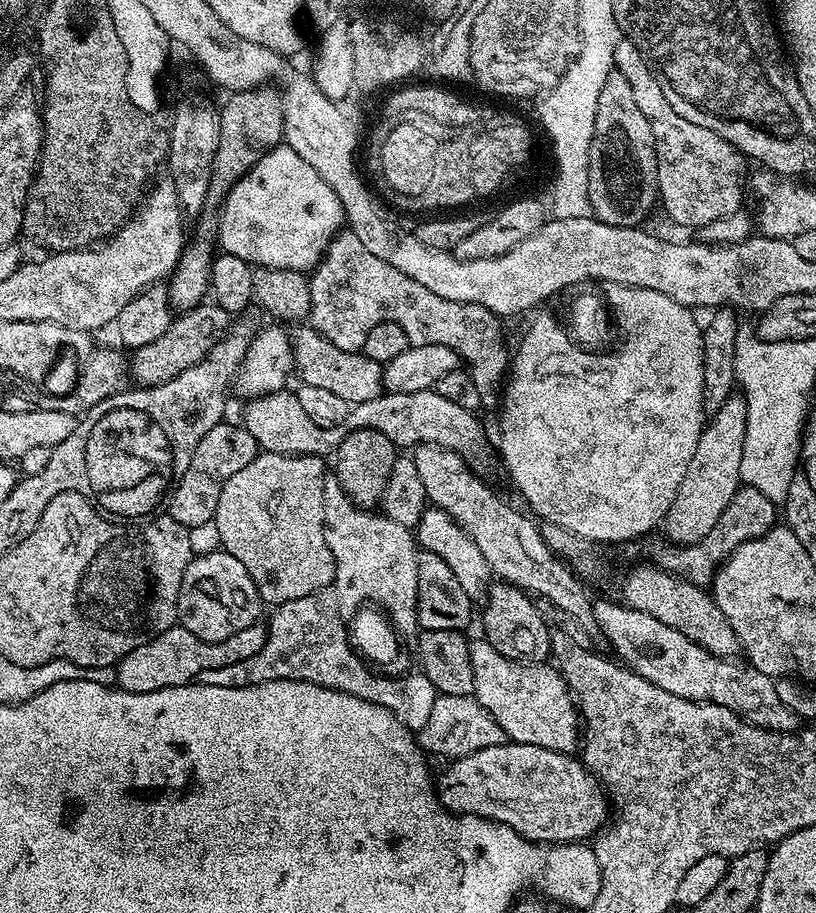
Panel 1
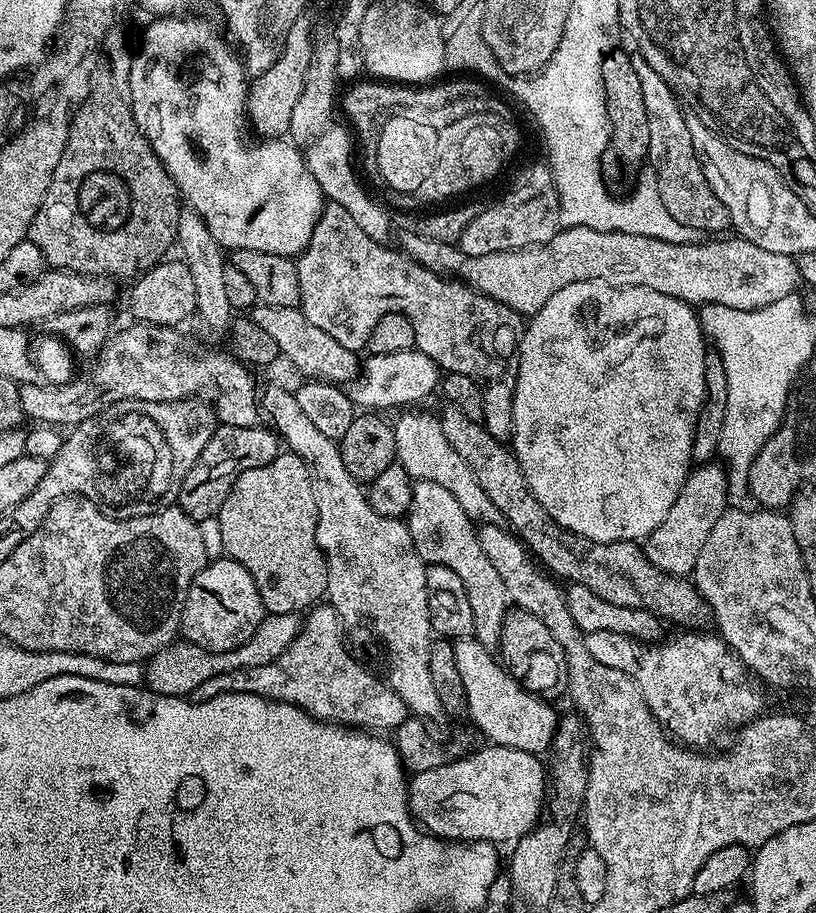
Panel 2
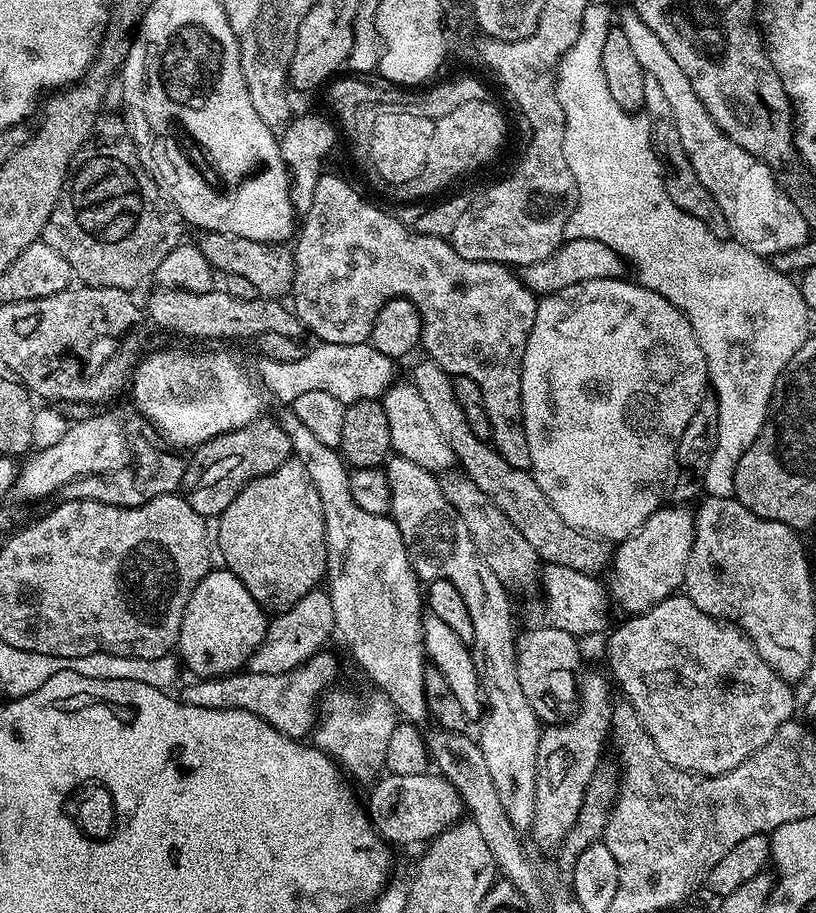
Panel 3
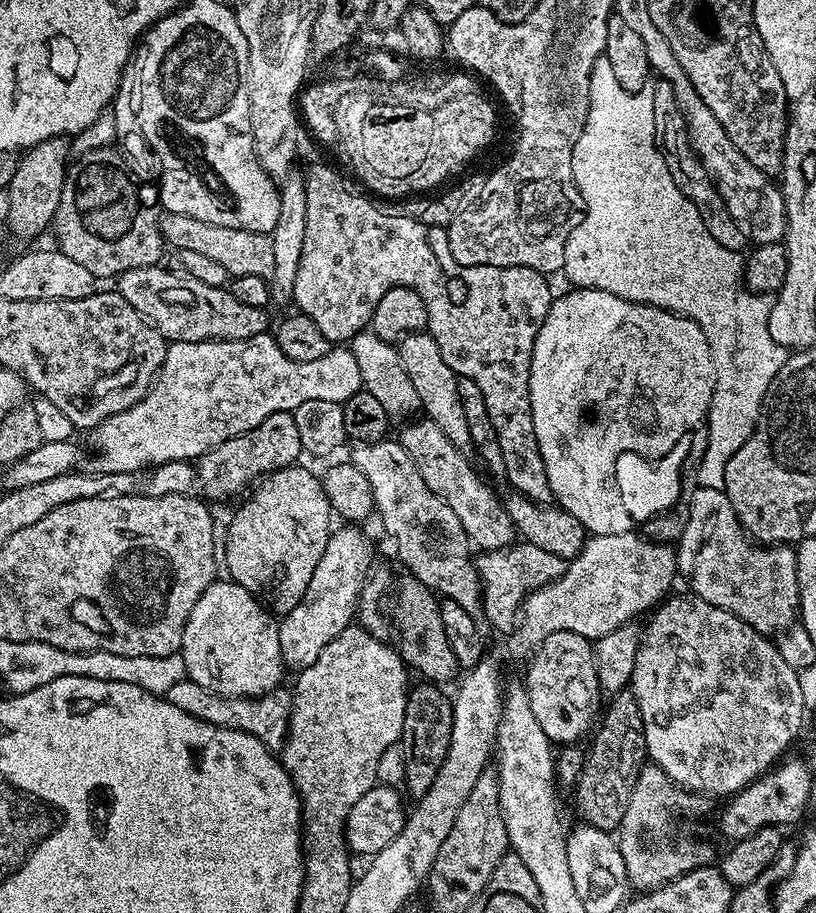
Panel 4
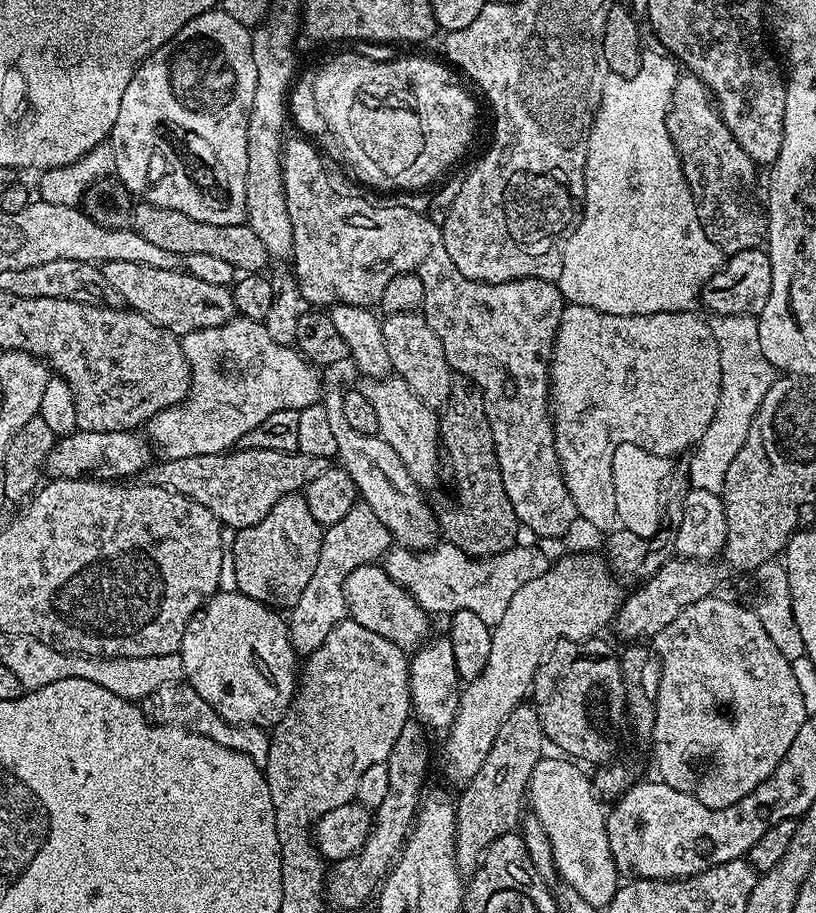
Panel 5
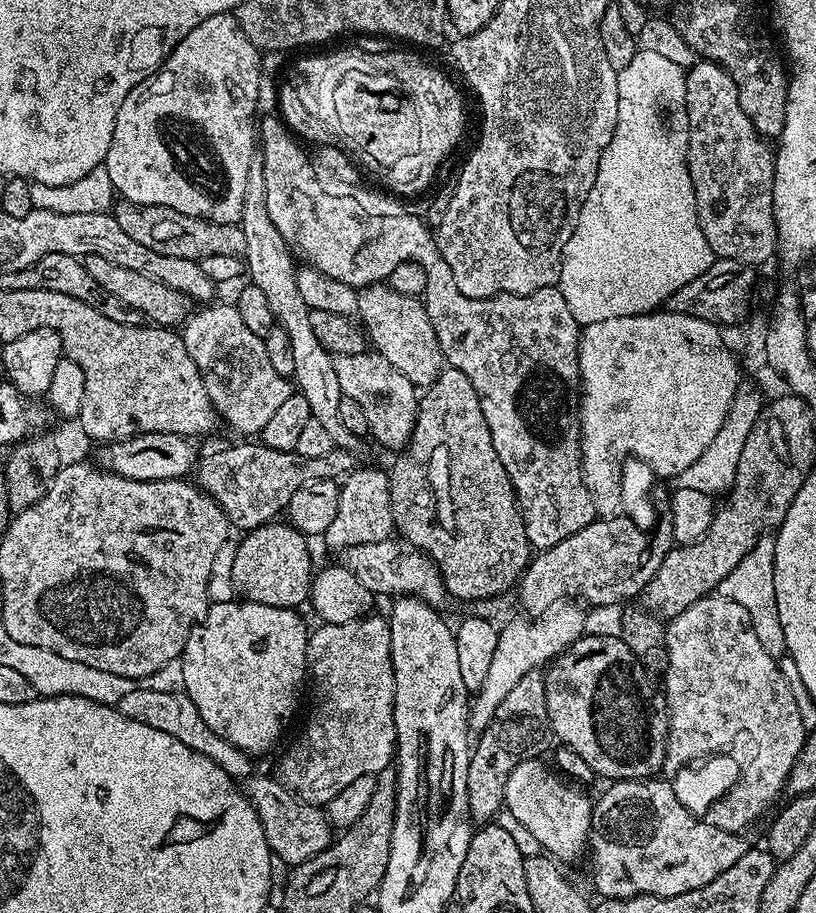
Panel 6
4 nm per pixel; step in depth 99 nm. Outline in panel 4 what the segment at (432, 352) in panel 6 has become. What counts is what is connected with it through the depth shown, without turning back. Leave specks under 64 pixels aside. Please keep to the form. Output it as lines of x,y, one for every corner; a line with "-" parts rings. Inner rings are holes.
426,330
415,332
399,341
398,351
402,358
402,366
406,366
406,374
410,374
410,383
420,399
423,415
433,420
442,430
442,434
446,434
446,438
454,442
456,448
471,449
470,426
466,426
466,410
458,394
458,377
454,370
450,370
450,366
446,366
446,358
442,358
438,342
434,342
434,338

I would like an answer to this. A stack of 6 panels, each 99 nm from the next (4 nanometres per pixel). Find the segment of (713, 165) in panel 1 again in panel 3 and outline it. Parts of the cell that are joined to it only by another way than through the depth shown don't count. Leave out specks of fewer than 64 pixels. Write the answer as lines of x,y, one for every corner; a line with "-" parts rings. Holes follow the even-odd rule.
645,75
644,81
646,82
646,94
644,95
643,111
655,121
654,147
670,169
665,171
664,181
670,198
674,198
674,206
678,206
686,214
694,214
694,218
698,218
698,222
705,224
719,240
729,239
728,223
726,214
722,214
722,206
718,206
718,202
714,202
710,190
706,190
706,186
702,186
702,182
698,182
698,174
692,172
692,164
688,161
688,155
682,150
682,142
678,138
676,127
672,125
670,102
666,102
666,97
662,95
662,86
658,86
657,80
650,75

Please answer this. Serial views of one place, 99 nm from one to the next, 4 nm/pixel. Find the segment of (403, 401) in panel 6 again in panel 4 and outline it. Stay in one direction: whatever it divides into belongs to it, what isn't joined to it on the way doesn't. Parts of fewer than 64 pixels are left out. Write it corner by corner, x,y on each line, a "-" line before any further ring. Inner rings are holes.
416,418
411,421
409,428
404,428
398,435
398,443
410,454
418,474
422,474
422,482
446,502
458,514
458,522
462,522
462,530
466,530
469,541
481,553
493,552
499,548
506,548
517,539
518,533
514,522
510,518
503,499
492,493
487,482
472,469
465,453
442,434
440,427
433,420

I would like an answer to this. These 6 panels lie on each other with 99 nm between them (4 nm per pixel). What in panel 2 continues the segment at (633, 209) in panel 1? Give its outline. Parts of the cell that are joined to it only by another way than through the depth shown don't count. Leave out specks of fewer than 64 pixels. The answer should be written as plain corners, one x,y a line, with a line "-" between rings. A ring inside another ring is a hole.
620,51
606,53
602,62
602,86
612,137
608,139
604,159
600,161
600,171
604,173
604,179
608,182
628,179
631,181
641,171
639,168
645,167
650,142
650,126
646,122
646,102
642,102
642,85
638,82
638,73
634,71
632,56

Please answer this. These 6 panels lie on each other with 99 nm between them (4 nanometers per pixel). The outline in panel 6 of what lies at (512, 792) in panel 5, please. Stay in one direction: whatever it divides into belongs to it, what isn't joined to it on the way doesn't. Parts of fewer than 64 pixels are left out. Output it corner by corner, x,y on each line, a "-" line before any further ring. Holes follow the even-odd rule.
537,670
521,678
502,698
494,718
479,733
477,742
470,752
468,762
468,805
473,821
488,822
504,808
506,782
523,760
543,757
548,743
553,743
552,723
546,710
546,686
544,672
-
493,815
493,816
492,816

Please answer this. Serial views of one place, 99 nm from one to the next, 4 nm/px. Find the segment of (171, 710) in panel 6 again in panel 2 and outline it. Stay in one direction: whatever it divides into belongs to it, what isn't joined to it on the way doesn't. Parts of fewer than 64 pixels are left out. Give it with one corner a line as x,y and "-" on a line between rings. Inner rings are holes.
321,602
307,613
302,630
274,664
254,666
218,674
210,682
202,682
191,699
209,700
227,692
249,692
267,700
281,700
308,712
316,719
365,730
394,730
410,713
406,702
394,694
383,679
371,676
344,645
345,625
336,609

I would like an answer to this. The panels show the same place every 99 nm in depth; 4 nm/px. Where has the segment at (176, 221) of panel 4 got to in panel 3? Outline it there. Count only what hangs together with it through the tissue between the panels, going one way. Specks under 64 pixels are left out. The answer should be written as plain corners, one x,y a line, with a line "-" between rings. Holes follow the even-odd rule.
221,232
199,233
198,243
202,254
206,254
206,262
210,262
217,273
229,276
239,274
254,285
257,296
284,298
291,293
294,282
293,249
287,243
271,244
270,242
254,242
254,238
238,238
234,234

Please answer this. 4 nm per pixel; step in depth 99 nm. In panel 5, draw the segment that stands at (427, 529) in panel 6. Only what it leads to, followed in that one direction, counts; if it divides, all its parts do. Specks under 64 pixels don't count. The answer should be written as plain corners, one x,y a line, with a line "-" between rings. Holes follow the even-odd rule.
459,374
453,375
448,403
443,405
439,417
440,442
446,453
447,463
448,460
452,463
452,476
456,479
456,496
460,499
460,512
454,513
448,524
446,520
447,539
473,558
493,556
505,552
508,548
517,547
516,535
522,532
522,525
514,514
514,506
510,506
510,498
506,498
506,486
502,486
502,470
498,466
494,434
486,418
486,406
480,387
473,380
467,380

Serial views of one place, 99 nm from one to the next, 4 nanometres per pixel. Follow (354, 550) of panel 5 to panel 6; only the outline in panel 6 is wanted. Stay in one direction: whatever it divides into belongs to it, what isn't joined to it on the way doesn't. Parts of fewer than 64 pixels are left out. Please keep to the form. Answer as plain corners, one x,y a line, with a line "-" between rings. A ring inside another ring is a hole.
357,466
343,477
338,494
338,514
322,537
332,548
343,550
355,544
382,542
393,535
392,503
388,493
388,472
380,468

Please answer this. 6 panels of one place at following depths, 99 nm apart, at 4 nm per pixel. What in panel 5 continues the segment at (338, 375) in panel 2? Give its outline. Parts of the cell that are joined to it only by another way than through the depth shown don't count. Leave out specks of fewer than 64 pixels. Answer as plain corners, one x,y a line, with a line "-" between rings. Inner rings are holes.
106,260
102,264
106,282
118,294
122,294
124,304
160,328
183,338
194,330
213,328
228,324
237,315
232,305
231,291
225,285
214,282
202,282
190,273
171,268
162,270
154,266
142,266
138,262
118,262

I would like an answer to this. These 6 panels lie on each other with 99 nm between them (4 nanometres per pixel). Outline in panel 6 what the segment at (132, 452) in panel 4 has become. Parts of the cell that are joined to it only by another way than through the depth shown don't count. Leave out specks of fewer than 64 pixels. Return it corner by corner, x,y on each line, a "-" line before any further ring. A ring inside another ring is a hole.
220,304
217,308
204,306
201,312
193,311
182,325
182,335
186,350
190,350
190,358
198,366
198,370
204,379
206,394
210,394
210,402
216,408
217,417
224,420
236,432
241,432
241,437
252,438
260,433
262,426
266,426
266,421
271,418
278,406
286,402
286,398
294,395
294,384
291,379
270,366
270,359
267,358
266,346
263,339
254,334
254,330
246,327
246,322
242,322
238,310
231,304

